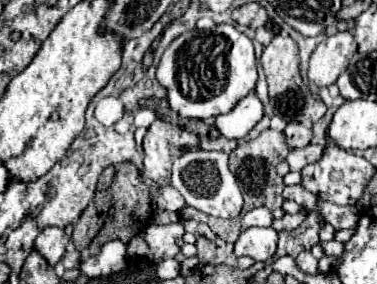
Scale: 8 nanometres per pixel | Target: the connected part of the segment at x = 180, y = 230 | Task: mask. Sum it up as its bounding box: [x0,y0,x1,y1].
[140,221,184,261]

